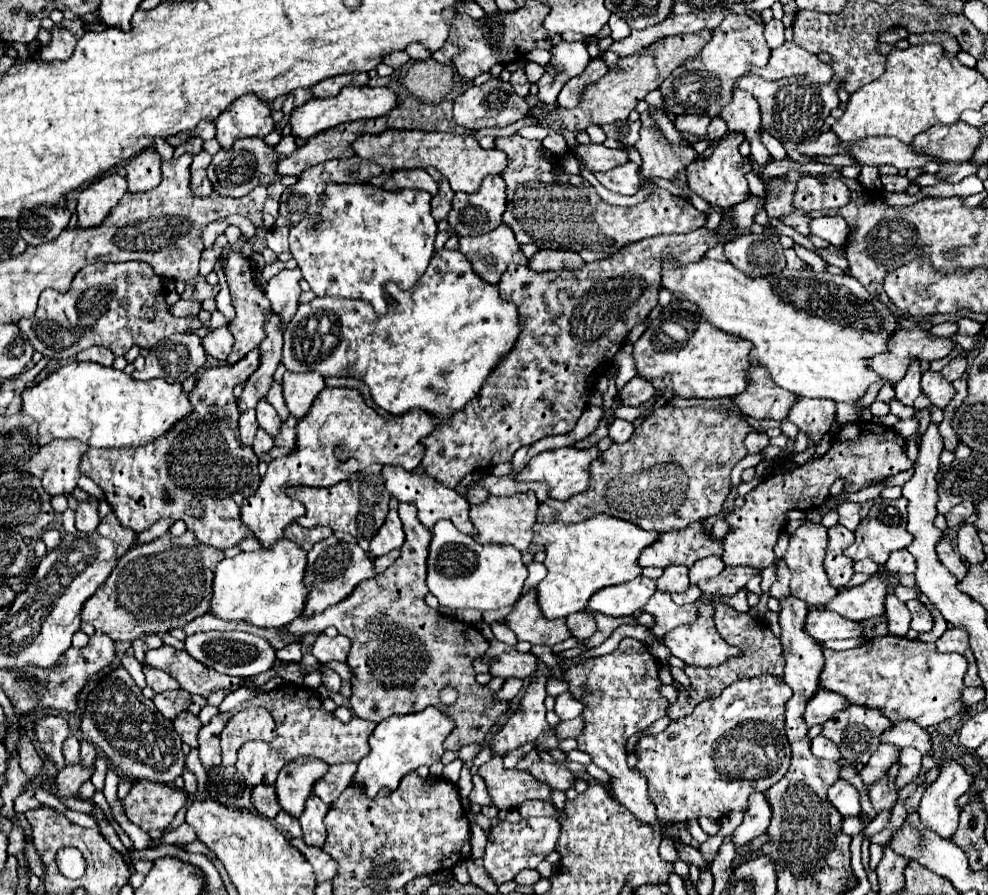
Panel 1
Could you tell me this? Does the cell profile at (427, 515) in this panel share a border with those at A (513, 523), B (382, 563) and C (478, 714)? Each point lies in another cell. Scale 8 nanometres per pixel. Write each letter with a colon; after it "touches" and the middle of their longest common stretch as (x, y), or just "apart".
A: touches (471, 521)
B: apart
C: touches (416, 513)

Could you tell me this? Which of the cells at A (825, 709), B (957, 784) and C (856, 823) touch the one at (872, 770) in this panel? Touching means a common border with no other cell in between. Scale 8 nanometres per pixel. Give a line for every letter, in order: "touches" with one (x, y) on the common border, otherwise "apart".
A: apart
B: apart
C: apart

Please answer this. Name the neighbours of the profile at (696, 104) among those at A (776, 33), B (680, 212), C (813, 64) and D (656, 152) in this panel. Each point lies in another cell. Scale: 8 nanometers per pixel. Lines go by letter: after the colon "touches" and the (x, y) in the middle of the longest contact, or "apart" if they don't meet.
A: touches (765, 38)
B: apart
C: touches (767, 62)
D: apart

